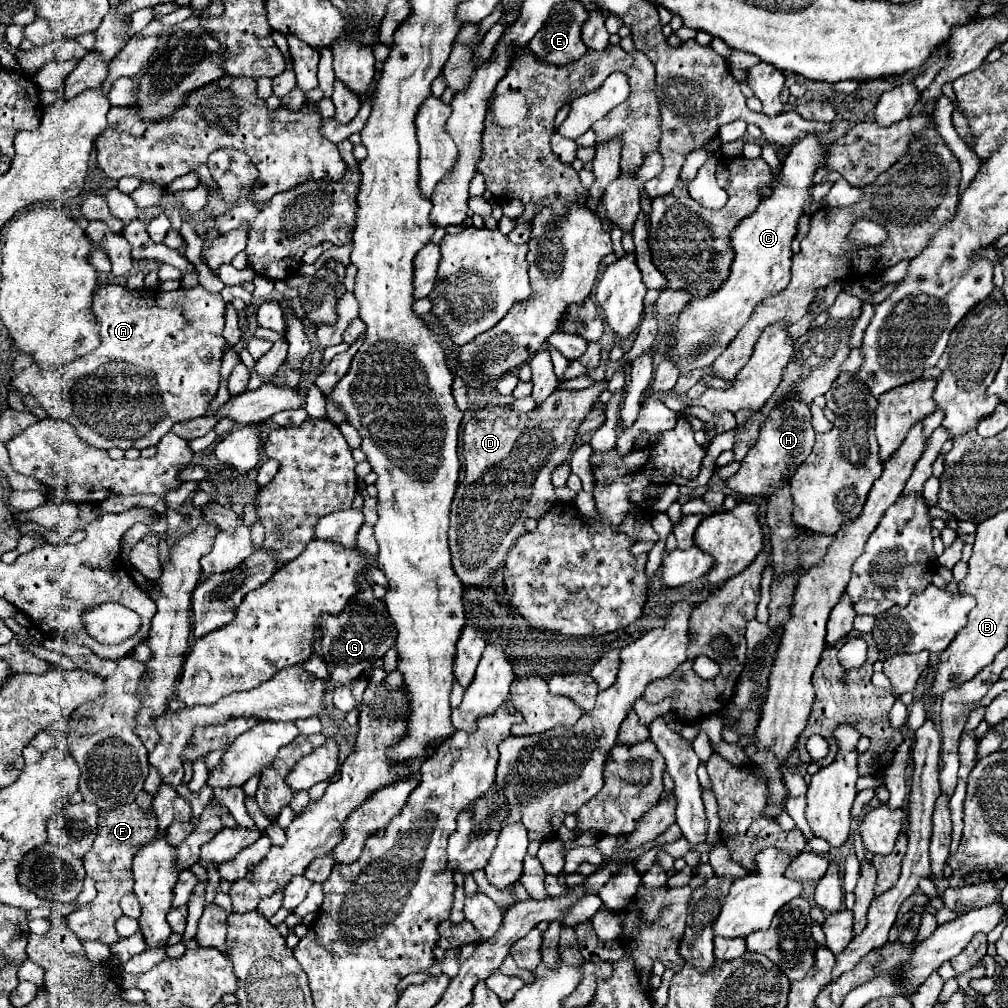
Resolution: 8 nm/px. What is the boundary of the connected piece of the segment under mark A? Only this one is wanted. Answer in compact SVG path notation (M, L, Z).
M109 284L109 286L101 286L97 292L95 292L95 296L93 296L93 314L95 314L95 318L97 318L97 322L99 322L99 336L101 336L101 344L93 350L93 352L89 352L89 354L85 354L85 356L81 356L81 358L77 358L77 360L73 360L73 362L69 362L69 364L65 364L65 366L59 366L59 368L41 368L39 364L31 364L29 368L25 368L25 370L21 370L21 372L17 372L13 378L11 378L11 384L21 392L21 394L33 394L35 396L35 400L37 400L37 404L41 406L41 408L45 408L47 412L49 412L49 416L53 416L55 420L63 420L63 422L69 422L75 430L77 430L77 434L81 436L81 440L85 440L87 444L91 444L91 446L95 446L95 448L103 448L103 450L109 450L109 448L113 448L113 446L117 446L117 448L121 448L121 450L127 450L127 448L137 448L137 450L141 450L141 448L147 448L147 446L155 446L177 422L183 422L183 420L191 420L191 418L197 418L197 416L205 416L207 414L207 406L209 406L209 402L215 398L215 394L217 394L217 390L219 390L219 366L221 366L221 356L223 356L223 344L225 344L225 338L223 338L223 326L225 326L225 322L223 322L223 316L225 316L225 300L219 296L219 294L209 294L205 288L201 288L201 286L197 286L197 288L179 288L179 290L175 290L175 292L163 292L163 290L159 290L159 288L141 288L141 290L131 290L131 288L127 288L127 286L121 286L121 284Z

